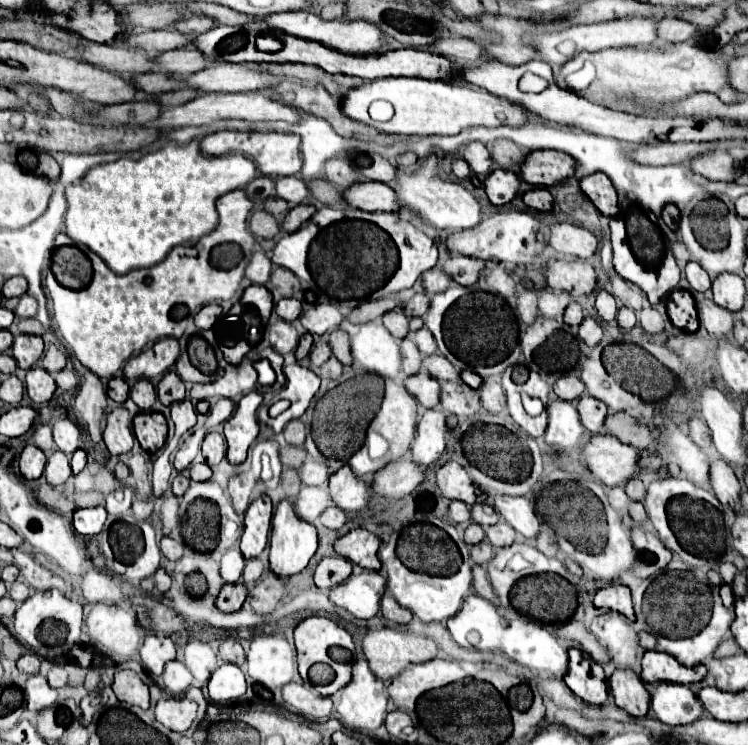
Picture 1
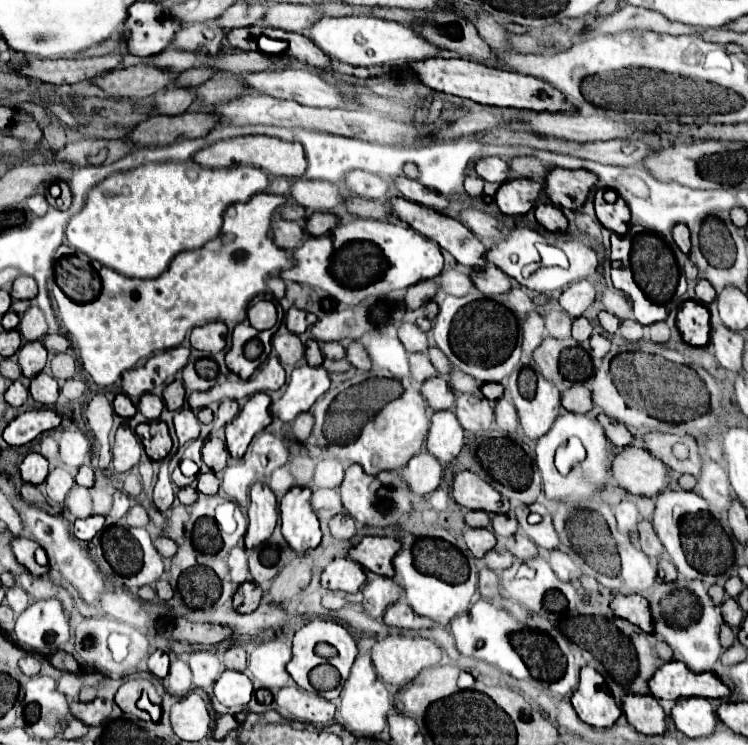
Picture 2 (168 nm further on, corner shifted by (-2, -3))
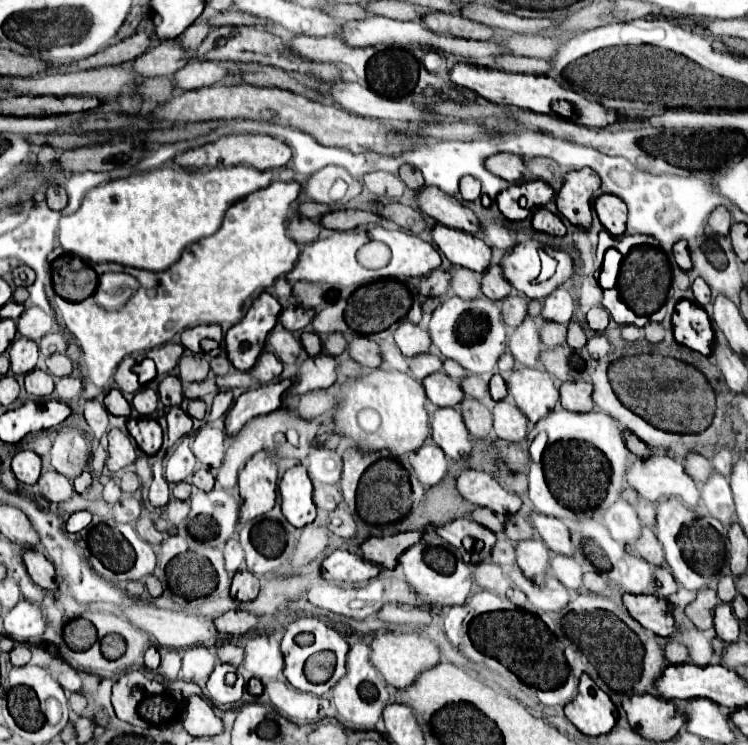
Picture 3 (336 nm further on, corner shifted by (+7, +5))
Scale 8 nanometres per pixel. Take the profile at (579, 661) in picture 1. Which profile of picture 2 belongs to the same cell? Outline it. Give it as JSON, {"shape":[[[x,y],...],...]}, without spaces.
{"shape":[[[590,666],[580,672],[580,686],[572,696],[572,706],[580,720],[594,728],[610,728],[622,714],[606,680]]]}

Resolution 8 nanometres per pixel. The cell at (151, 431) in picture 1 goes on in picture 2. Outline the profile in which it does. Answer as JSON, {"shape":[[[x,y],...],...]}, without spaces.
{"shape":[[[162,420],[138,424],[136,434],[146,448],[146,454],[152,460],[162,460],[168,456],[168,452],[172,448],[172,438],[168,434],[168,426]]]}

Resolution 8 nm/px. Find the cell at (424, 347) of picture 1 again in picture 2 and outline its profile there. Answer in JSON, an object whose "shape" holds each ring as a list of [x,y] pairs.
{"shape":[[[430,346],[428,356],[430,356],[430,362],[434,364],[434,368],[436,368],[440,374],[446,376],[446,374],[452,372],[452,364],[450,364],[450,360],[446,360],[446,356],[444,356],[436,346]]]}

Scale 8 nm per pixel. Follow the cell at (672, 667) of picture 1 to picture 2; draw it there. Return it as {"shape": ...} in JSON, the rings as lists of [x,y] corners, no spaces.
{"shape":[[[682,662],[664,664],[648,684],[652,696],[674,702],[690,696],[714,700],[724,700],[732,696],[732,692],[714,672],[690,672]]]}

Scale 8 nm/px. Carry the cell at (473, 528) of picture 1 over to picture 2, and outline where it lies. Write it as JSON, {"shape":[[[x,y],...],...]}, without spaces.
{"shape":[[[468,528],[464,532],[464,542],[476,558],[484,558],[486,552],[496,546],[496,536],[488,528]]]}

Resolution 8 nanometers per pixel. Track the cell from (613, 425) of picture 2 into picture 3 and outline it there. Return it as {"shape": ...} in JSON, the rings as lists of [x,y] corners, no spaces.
{"shape":[[[625,430],[623,432],[623,440],[625,440],[625,444],[627,444],[627,448],[633,452],[633,454],[637,454],[639,458],[645,458],[645,456],[649,456],[649,448],[645,446],[645,442],[641,442],[633,432],[629,432],[629,430]]]}

